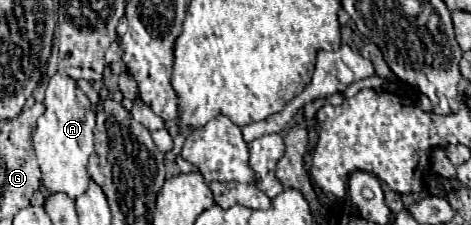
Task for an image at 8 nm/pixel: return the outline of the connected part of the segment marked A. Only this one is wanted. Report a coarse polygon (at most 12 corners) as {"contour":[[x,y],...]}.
{"contour":[[53,75],[33,147],[49,193],[89,187],[95,113]]}

